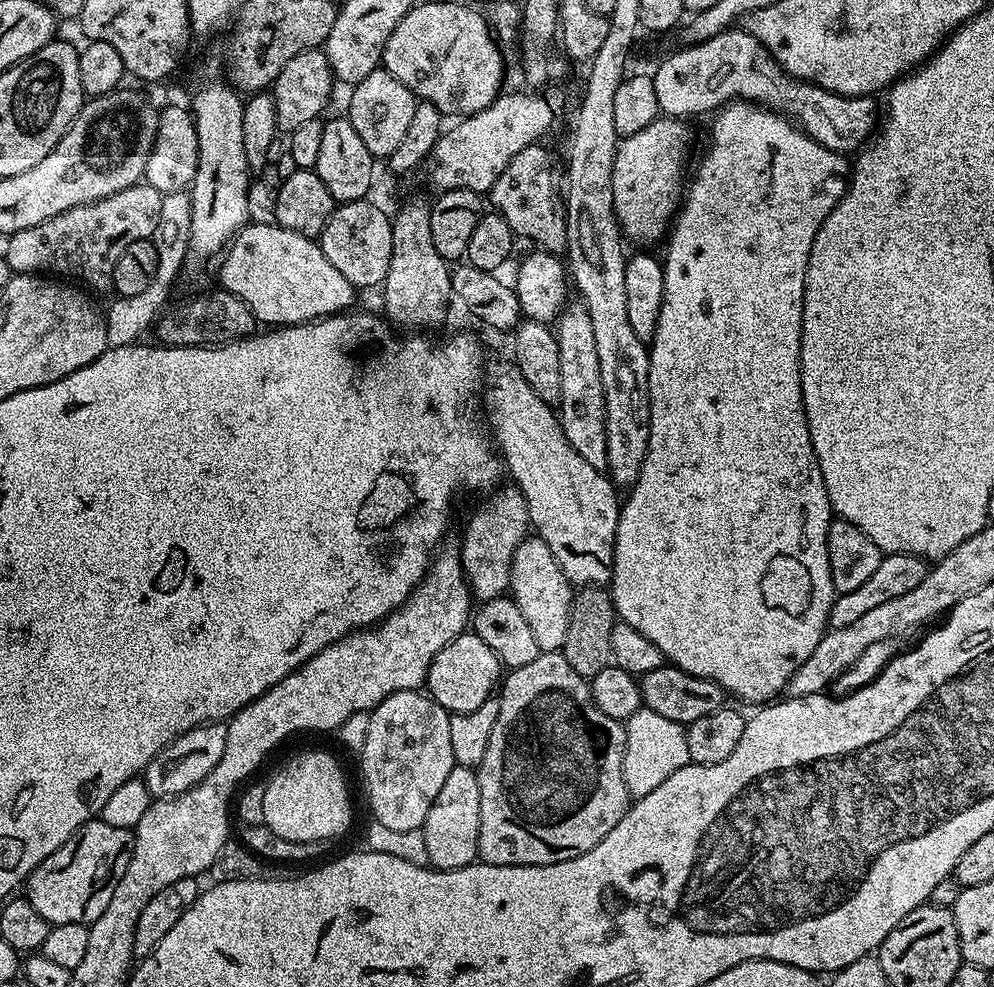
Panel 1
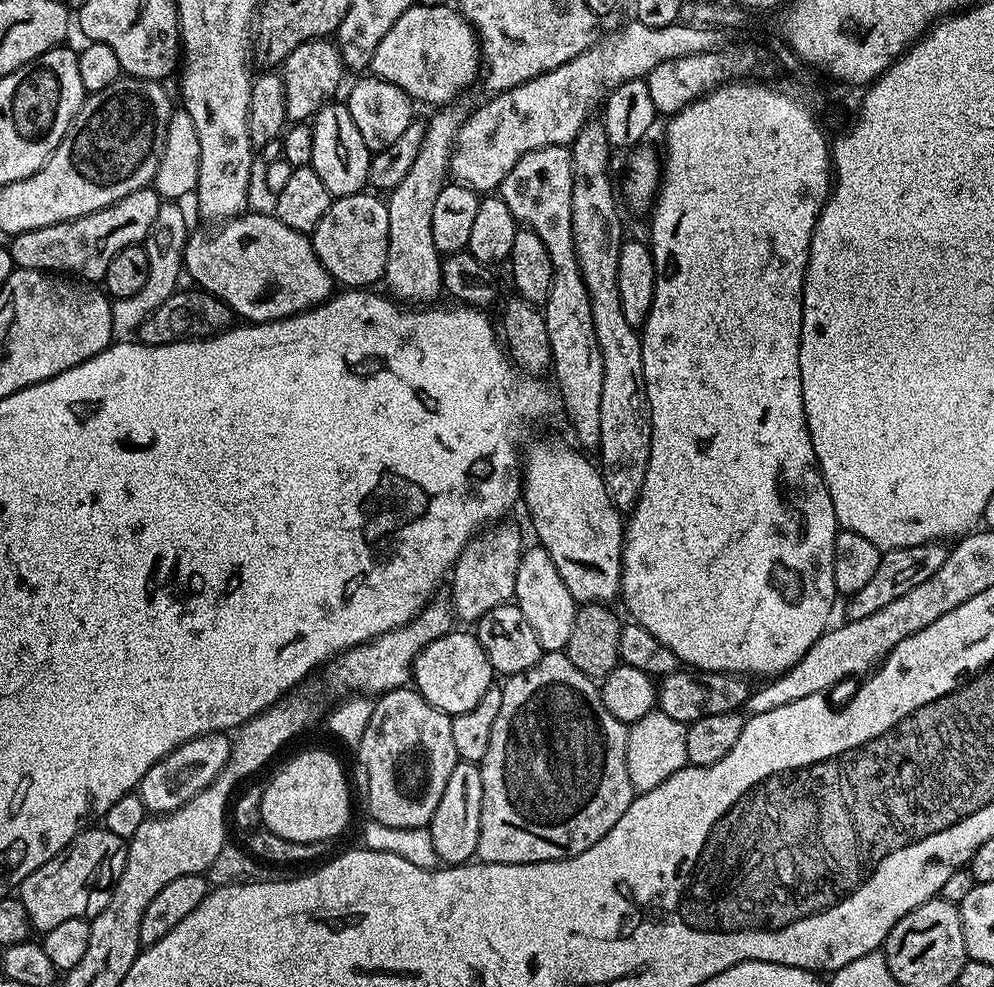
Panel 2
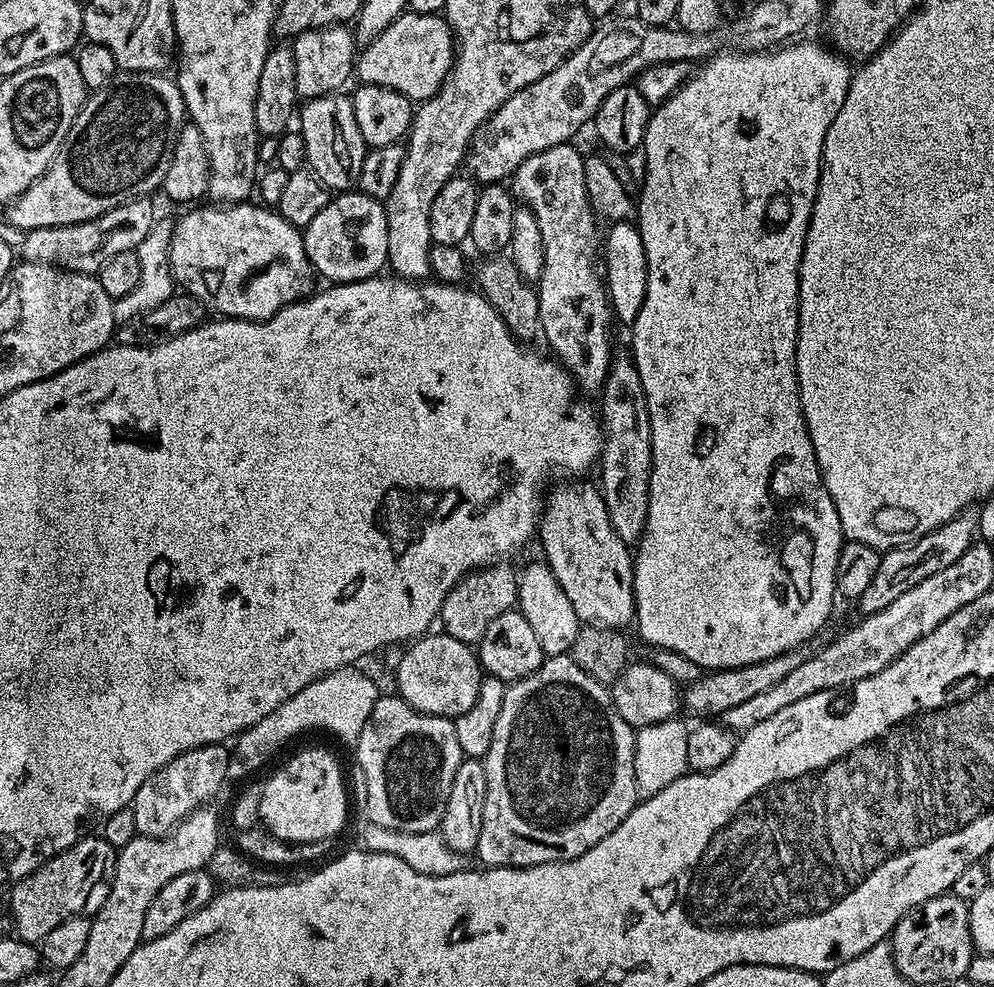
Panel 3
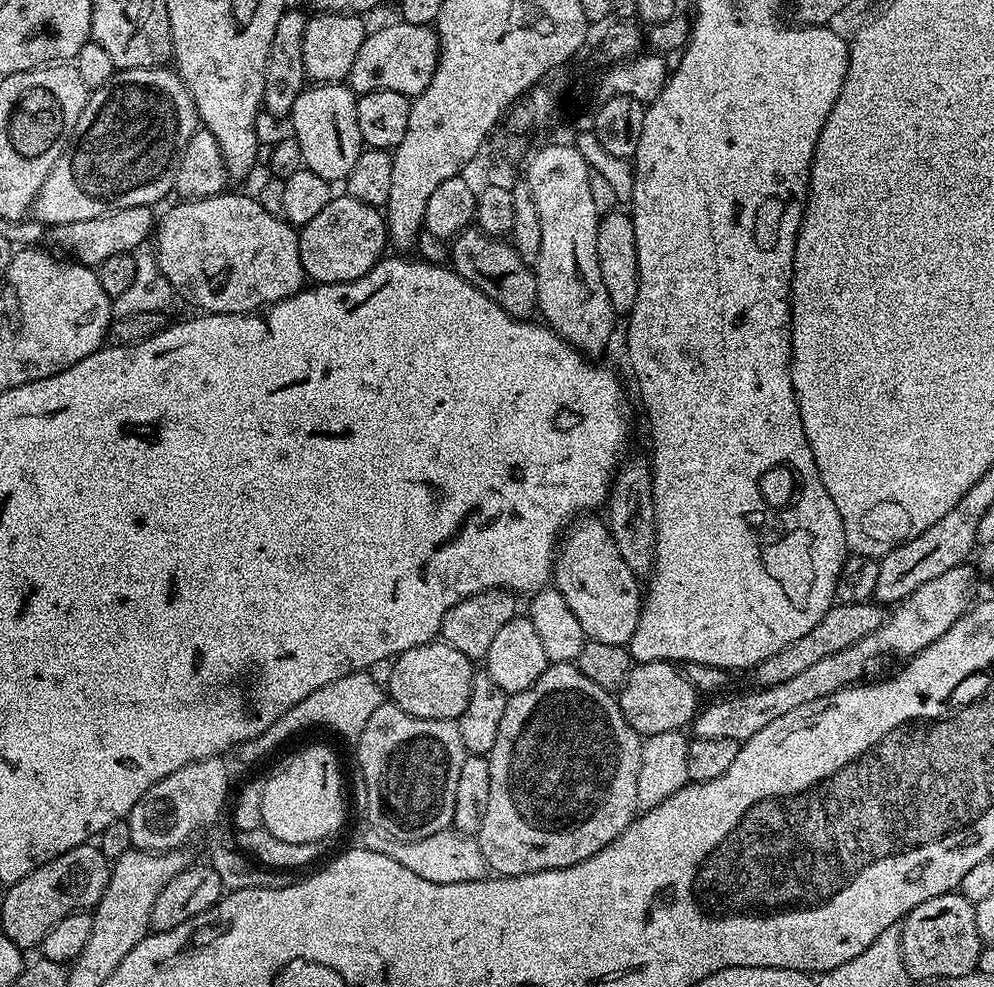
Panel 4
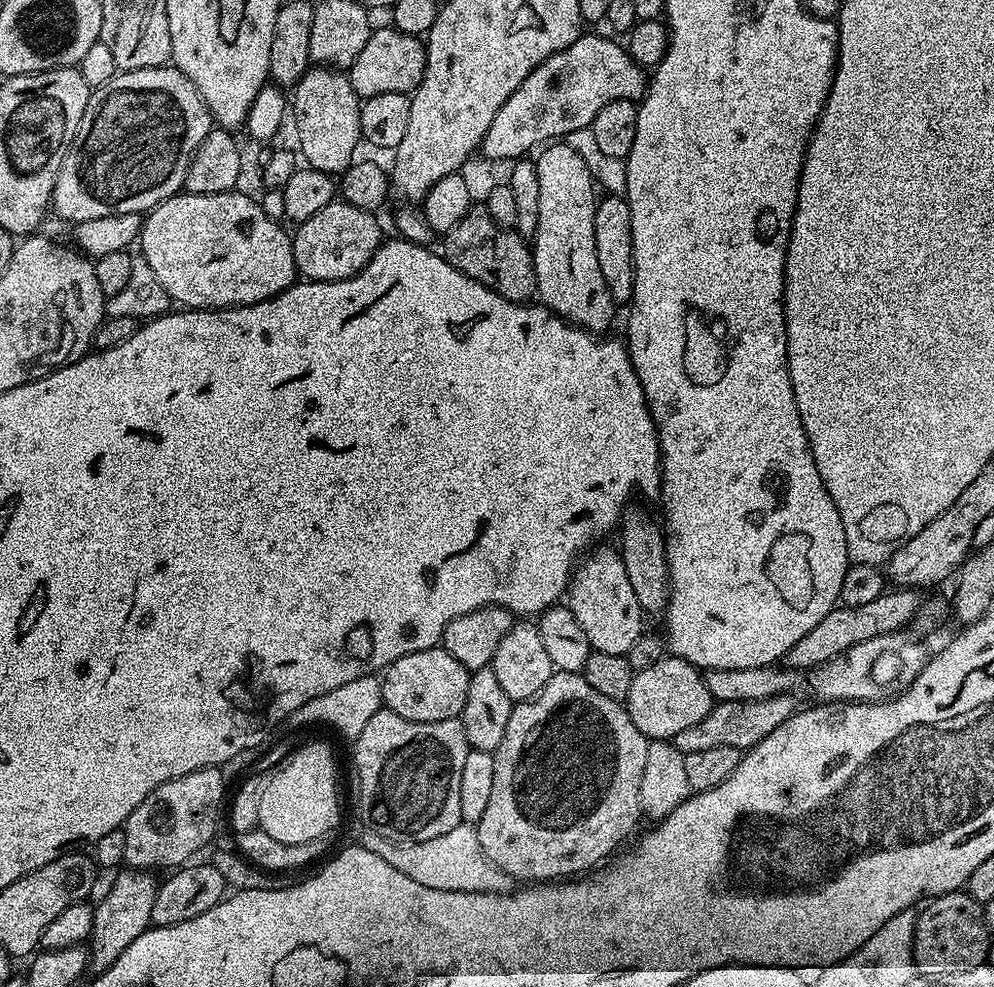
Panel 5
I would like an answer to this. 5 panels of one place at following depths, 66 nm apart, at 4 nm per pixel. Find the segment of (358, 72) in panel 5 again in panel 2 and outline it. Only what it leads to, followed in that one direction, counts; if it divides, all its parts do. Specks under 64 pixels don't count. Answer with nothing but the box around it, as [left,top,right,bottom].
[370,2,482,106]

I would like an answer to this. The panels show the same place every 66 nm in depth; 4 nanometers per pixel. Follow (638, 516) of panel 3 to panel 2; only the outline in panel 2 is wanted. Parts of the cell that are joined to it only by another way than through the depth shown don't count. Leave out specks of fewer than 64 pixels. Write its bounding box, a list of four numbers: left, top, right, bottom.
[572,122,652,514]

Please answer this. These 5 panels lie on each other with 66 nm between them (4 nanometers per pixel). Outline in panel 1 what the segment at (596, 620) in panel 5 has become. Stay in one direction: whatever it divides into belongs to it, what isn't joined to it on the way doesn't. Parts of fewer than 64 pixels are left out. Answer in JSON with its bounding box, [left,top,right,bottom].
[482,360,621,585]

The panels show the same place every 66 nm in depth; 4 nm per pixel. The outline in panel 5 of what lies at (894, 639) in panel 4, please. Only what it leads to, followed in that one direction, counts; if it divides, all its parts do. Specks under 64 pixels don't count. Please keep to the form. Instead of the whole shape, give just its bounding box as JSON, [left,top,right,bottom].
[674,694,798,752]

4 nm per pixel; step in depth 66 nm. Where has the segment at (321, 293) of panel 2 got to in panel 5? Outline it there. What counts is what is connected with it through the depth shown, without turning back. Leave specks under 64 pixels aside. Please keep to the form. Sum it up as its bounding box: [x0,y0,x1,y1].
[138,190,298,310]

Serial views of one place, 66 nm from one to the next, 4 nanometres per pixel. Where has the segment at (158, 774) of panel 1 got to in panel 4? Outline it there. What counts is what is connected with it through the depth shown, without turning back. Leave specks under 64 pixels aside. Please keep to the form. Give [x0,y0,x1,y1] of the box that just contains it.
[126,756,229,852]

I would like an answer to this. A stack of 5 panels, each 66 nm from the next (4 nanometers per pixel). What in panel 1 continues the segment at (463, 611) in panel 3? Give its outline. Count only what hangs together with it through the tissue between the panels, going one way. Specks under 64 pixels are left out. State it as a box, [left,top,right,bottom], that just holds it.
[458,486,530,602]

